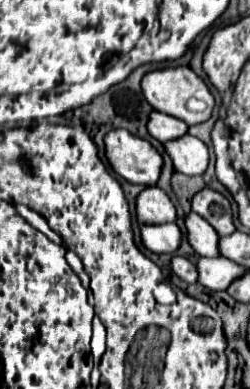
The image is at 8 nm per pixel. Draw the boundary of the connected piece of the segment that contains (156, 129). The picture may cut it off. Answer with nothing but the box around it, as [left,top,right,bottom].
[147,111,189,143]

